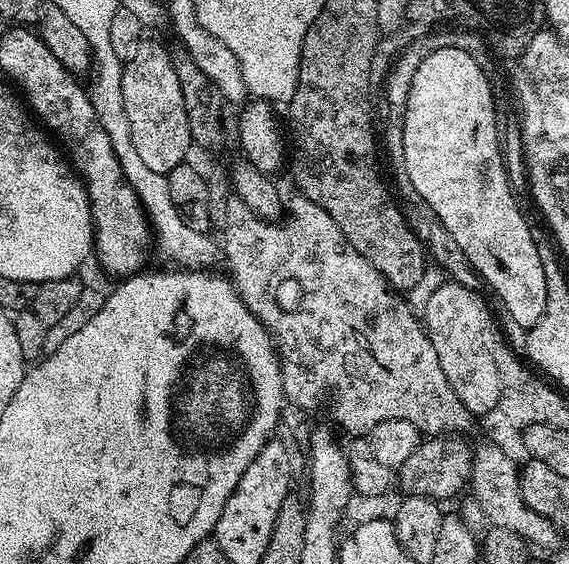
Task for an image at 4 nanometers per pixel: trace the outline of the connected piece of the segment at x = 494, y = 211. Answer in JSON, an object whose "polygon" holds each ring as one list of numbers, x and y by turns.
{"polygon":[[448,47,447,49,435,49,431,57,415,69,415,77,411,81,411,93,407,97,405,106,405,120,403,121,403,161,407,169,407,177,411,177,411,185,415,185,415,193,419,193,421,203,429,206,437,214,439,222,445,226,447,234,453,238,453,243,465,254,465,259,485,278,485,283,501,298,505,311,518,323,522,329,534,327,543,317,547,309,547,277,543,273,543,261,539,261,539,249,535,249,533,240,534,228,529,227,525,215,521,212,518,196,513,194,513,187,509,183,509,175,505,172,505,157,503,154,503,139,497,136,497,103,493,100,493,84,491,79,484,75,475,61,461,48]]}

